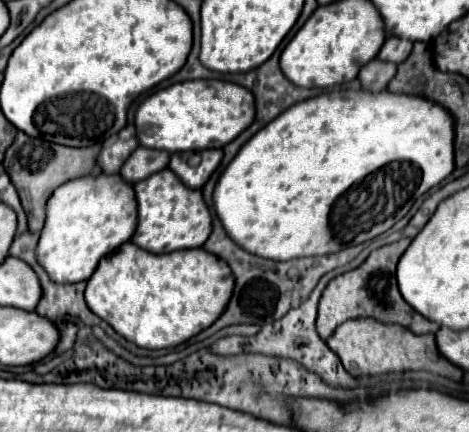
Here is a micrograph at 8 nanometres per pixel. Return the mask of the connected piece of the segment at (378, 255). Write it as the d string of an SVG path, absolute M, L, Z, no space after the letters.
M402 238L394 244L382 246L378 250L372 250L370 256L364 260L362 266L358 266L356 270L344 272L336 278L332 278L326 286L326 290L322 292L320 298L320 306L318 306L318 320L316 320L316 330L320 334L322 340L326 340L336 326L340 326L342 322L350 320L350 318L376 318L380 322L386 324L400 324L410 328L416 334L426 334L426 332L436 332L440 326L428 318L424 318L422 314L418 314L398 292L398 284L396 284L396 264L400 260L400 256L404 254L404 250L410 246L410 238Z

